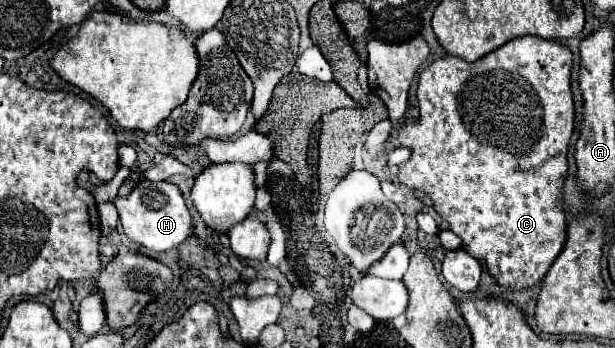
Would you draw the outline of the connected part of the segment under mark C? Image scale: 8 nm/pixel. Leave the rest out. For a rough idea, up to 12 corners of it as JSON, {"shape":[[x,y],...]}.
{"shape":[[572,52],[420,72],[400,182],[500,286],[566,242]]}

